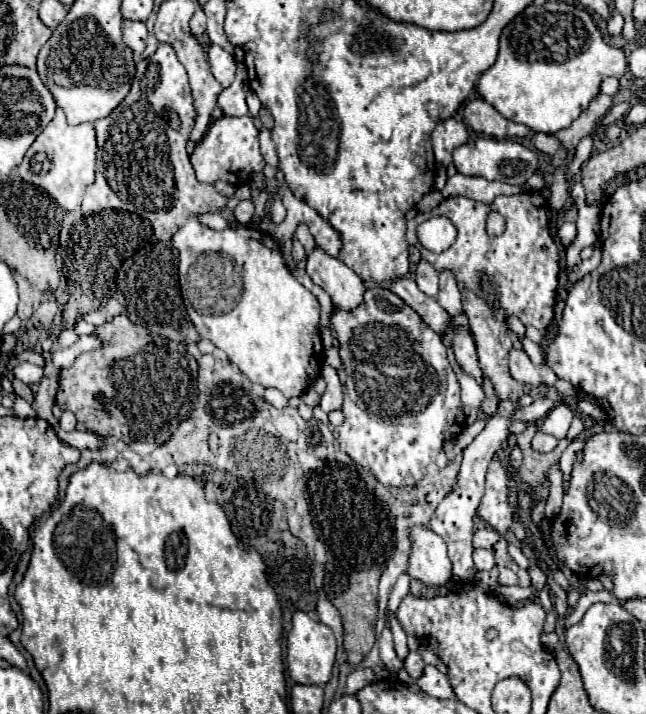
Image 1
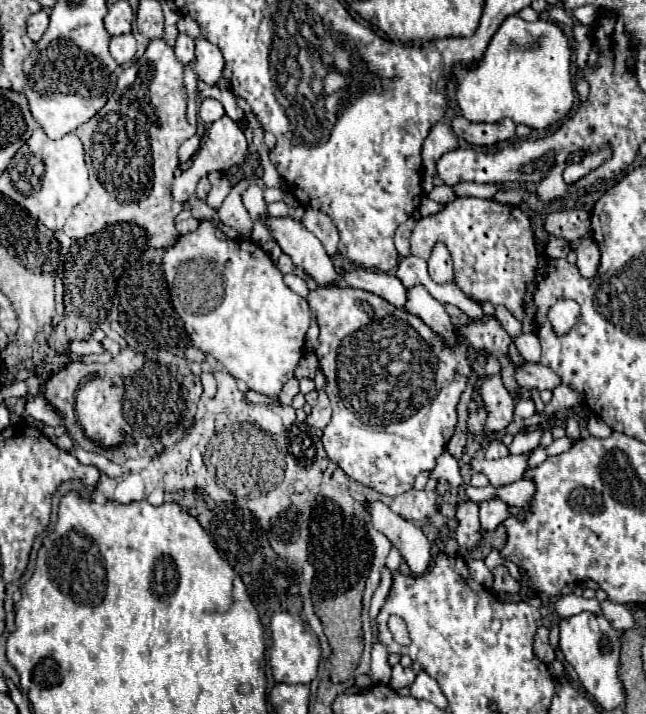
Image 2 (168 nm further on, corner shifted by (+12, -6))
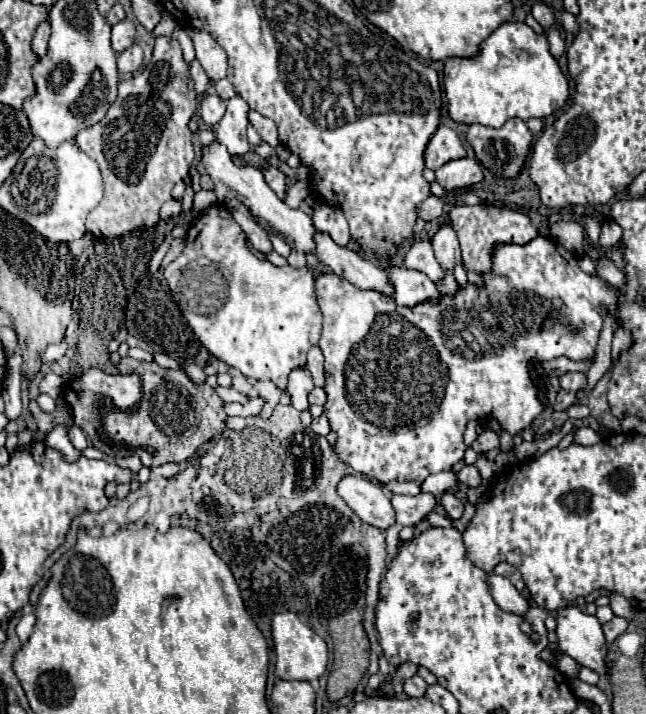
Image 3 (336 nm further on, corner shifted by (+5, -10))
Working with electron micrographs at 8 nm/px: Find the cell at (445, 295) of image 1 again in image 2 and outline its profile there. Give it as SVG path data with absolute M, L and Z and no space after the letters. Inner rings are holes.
M434 244L432 254L428 258L428 272L434 282L450 282L454 280L452 272L452 258L444 244Z

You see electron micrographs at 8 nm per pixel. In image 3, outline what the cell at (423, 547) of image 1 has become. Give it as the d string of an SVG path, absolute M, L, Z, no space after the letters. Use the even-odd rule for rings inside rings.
M345 476L337 492L363 522L379 530L387 530L395 524L395 510L389 496L379 484L369 482L365 476Z

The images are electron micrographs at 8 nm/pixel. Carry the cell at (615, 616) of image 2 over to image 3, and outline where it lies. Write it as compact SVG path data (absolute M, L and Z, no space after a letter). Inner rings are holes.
M615 616L611 622L603 624L603 632L605 632L607 640L613 642L617 636L621 636L621 634L627 630L627 626L629 626L629 622L627 622L625 618L617 618L617 616Z

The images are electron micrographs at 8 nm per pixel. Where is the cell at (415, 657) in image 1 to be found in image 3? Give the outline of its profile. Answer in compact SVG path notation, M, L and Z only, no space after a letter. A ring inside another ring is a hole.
M415 674L415 676L405 680L405 692L409 696L423 696L425 690L427 690L427 682L419 674Z

